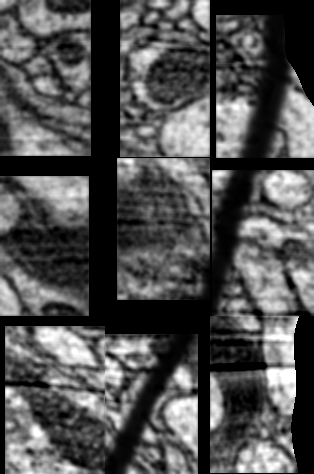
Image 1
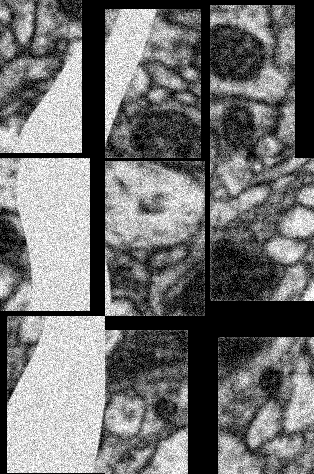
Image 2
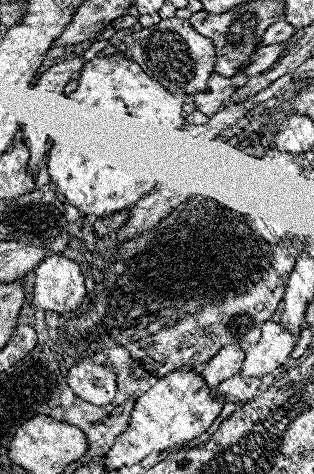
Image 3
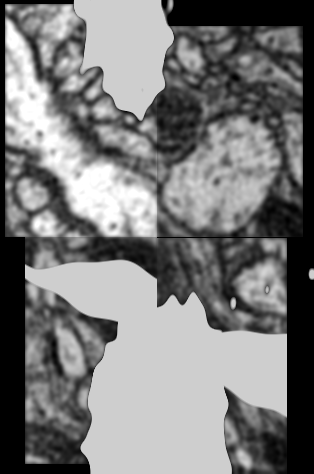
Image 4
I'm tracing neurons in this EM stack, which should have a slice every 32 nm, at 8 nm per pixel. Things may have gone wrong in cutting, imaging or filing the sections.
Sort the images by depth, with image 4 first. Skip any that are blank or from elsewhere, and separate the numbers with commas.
4, 1, 3, 2

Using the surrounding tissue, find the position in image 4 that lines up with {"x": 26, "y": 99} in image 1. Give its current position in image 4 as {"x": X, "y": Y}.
{"x": 84, "y": 138}

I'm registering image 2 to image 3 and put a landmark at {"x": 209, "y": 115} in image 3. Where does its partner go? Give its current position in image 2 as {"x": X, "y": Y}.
{"x": 233, "y": 194}

